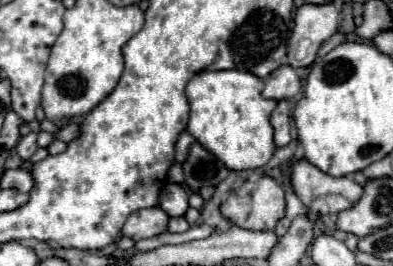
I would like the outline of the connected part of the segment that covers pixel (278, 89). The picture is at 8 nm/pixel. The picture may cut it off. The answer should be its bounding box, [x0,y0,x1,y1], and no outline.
[263,66,301,100]

